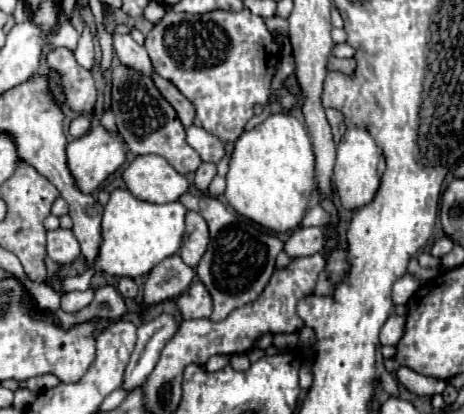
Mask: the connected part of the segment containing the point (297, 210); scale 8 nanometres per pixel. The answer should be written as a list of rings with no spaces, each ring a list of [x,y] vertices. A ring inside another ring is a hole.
[[[274,113],[264,123],[260,123],[252,131],[242,133],[236,139],[230,171],[226,175],[224,197],[238,215],[252,219],[254,223],[262,225],[264,229],[270,229],[274,233],[294,231],[300,227],[300,223],[308,211],[310,197],[316,189],[314,173],[316,173],[314,151],[312,151],[312,143],[308,139],[302,123],[290,113]]]

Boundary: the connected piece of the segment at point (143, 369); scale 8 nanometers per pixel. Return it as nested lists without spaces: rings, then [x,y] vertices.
[[[166,313],[138,327],[138,341],[126,367],[126,381],[122,385],[124,389],[132,391],[134,387],[144,385],[154,365],[158,363],[162,345],[166,345],[166,341],[176,333],[176,329],[176,319]]]

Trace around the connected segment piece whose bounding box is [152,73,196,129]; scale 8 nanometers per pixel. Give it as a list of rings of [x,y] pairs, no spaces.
[[[154,73],[154,77],[152,77],[152,81],[154,81],[154,85],[158,87],[158,91],[164,95],[164,99],[176,109],[178,119],[182,121],[182,125],[184,125],[186,129],[192,127],[192,125],[194,125],[194,117],[196,117],[194,105],[192,105],[192,103],[190,103],[190,101],[174,87],[174,85],[170,85],[170,81],[158,77],[156,73]]]

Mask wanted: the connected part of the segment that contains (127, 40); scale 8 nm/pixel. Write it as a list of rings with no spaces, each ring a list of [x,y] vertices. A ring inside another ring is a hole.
[[[114,35],[114,51],[122,65],[150,77],[154,73],[152,61],[142,45],[138,45],[130,35]]]

